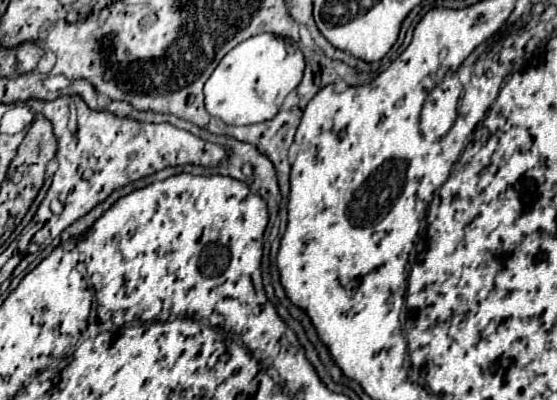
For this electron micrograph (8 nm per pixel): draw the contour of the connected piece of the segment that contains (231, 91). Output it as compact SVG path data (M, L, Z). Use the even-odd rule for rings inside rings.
M262 33L236 45L216 67L204 85L206 111L226 125L250 125L270 121L284 97L298 87L304 75L304 55L292 39Z

